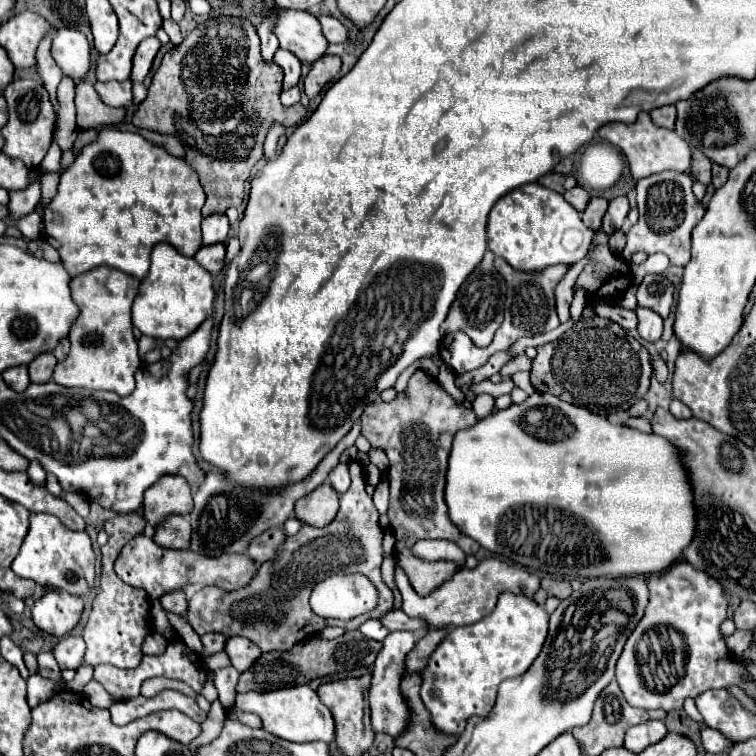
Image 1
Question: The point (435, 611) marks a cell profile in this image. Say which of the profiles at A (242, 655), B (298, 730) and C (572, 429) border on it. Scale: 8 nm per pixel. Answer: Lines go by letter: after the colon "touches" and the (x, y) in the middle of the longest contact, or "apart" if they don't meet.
A: apart
B: apart
C: touches (527, 569)

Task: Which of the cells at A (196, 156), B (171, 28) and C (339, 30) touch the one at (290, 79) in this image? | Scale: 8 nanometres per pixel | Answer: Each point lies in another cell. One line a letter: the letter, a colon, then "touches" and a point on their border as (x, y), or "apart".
A: touches (282, 71)
B: apart
C: apart

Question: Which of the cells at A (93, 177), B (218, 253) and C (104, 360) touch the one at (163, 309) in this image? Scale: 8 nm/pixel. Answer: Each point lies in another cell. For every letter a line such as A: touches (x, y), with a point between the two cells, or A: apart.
A: touches (173, 246)
B: touches (203, 267)
C: touches (132, 303)

